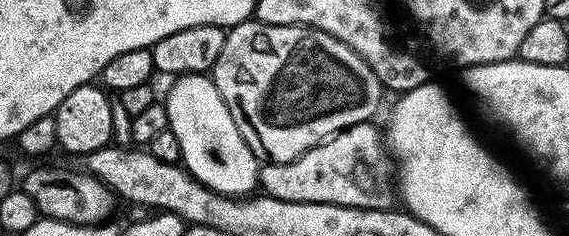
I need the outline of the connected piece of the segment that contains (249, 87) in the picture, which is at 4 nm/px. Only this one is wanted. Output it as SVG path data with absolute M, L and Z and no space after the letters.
M240 21L236 26L231 28L225 34L224 44L222 45L222 53L218 53L218 61L212 67L210 78L212 84L218 89L218 93L222 97L222 101L226 101L226 109L230 109L230 117L234 117L234 125L238 125L238 133L246 141L246 145L261 160L271 161L274 163L285 163L291 159L298 159L302 152L309 151L314 145L331 139L337 131L347 131L356 123L363 123L369 118L368 107L364 103L360 103L360 83L356 80L356 75L350 68L344 67L340 71L340 75L332 75L328 79L328 83L319 83L312 76L312 70L316 71L336 71L340 67L339 59L348 67L361 66L359 57L350 50L345 43L340 43L334 37L330 37L324 31L316 31L312 27L302 27L290 25L270 25L269 23L261 23L259 21Z

